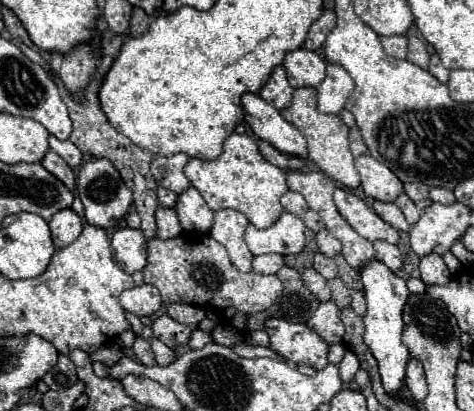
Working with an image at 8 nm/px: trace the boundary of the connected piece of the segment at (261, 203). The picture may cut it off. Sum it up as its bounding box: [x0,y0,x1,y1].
[184,133,288,229]

